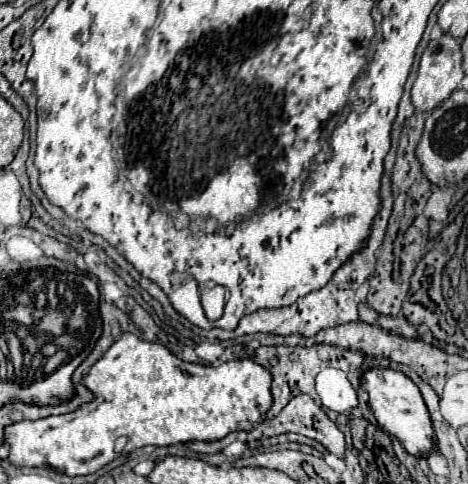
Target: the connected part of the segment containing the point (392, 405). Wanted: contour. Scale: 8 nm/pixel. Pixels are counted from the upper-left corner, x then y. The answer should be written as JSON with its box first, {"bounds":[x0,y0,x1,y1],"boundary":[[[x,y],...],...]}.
{"bounds":[361,367,433,455],"boundary":[[[367,367],[361,373],[361,385],[369,395],[369,407],[379,425],[395,435],[411,455],[427,455],[433,449],[433,441],[429,439],[429,435],[433,435],[429,411],[423,403],[419,387],[407,375],[385,367]]]}

